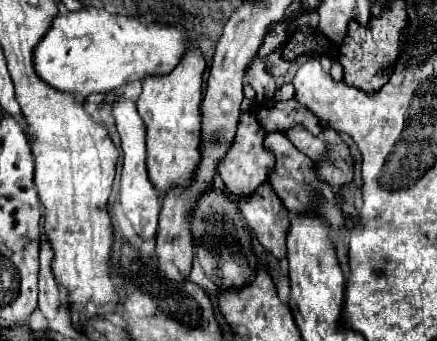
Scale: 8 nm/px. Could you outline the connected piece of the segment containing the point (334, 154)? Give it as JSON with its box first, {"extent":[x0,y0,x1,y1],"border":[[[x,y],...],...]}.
{"extent":[320,128,354,188],"border":[[[332,128],[322,130],[322,138],[326,138],[330,148],[328,164],[320,164],[320,176],[324,176],[326,184],[342,188],[344,184],[350,184],[354,180],[354,158],[346,146],[346,142],[340,138],[340,134]]]}

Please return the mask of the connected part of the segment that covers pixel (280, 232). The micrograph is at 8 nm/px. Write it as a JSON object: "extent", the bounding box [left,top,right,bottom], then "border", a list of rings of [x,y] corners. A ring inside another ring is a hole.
{"extent":[240,184,290,260],"border":[[[262,184],[256,194],[240,200],[240,208],[258,242],[278,260],[284,260],[290,214],[284,208],[282,200],[274,194],[272,186]]]}

